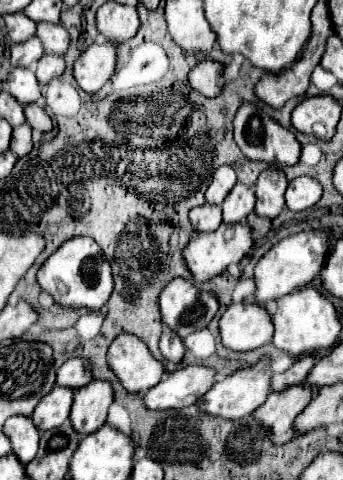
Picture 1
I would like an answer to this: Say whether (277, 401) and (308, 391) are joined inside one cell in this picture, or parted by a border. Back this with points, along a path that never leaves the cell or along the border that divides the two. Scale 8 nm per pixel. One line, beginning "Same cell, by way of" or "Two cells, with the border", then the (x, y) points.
Same cell, by way of (292, 401)

